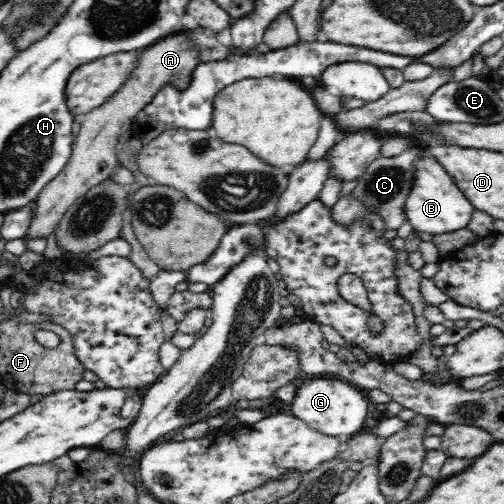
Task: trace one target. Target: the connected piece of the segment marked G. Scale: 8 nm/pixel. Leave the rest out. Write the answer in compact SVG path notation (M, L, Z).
M318 378L299 383L290 408L294 418L303 420L315 431L335 436L344 441L366 428L364 420L368 416L368 399L363 390L340 379Z

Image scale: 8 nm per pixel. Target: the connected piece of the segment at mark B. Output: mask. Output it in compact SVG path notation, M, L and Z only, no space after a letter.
M420 155L413 162L413 183L403 206L405 220L413 231L432 235L466 228L474 208L460 190L434 156Z

